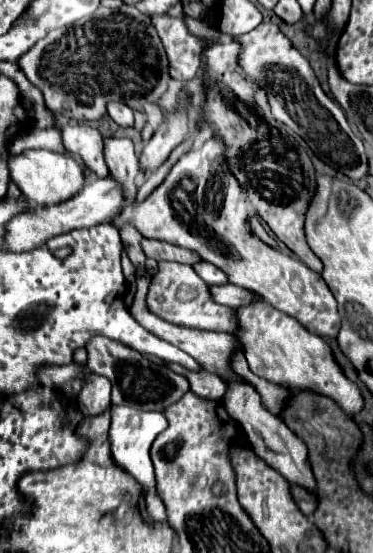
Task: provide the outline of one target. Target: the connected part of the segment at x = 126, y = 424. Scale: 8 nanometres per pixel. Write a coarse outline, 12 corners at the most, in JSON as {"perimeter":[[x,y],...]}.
{"perimeter":[[111,405],[111,455],[143,487],[145,511],[167,523],[149,447],[167,419]]}

